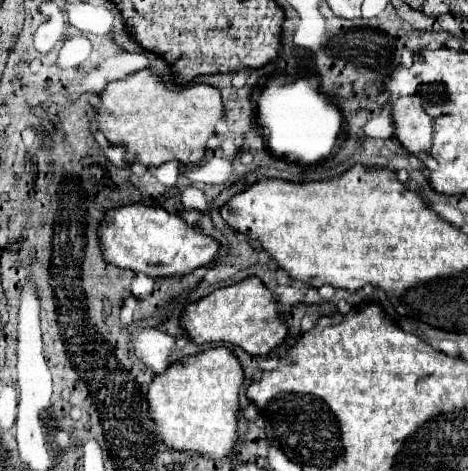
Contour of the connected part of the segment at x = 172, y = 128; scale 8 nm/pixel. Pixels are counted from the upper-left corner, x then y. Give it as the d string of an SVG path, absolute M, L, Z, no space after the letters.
M141 69L127 79L111 81L101 91L101 107L97 111L99 129L111 143L125 145L135 161L145 167L157 167L171 159L183 165L199 163L205 157L205 143L215 135L215 125L225 117L219 89L197 83L191 91L171 91L165 81L151 69Z

